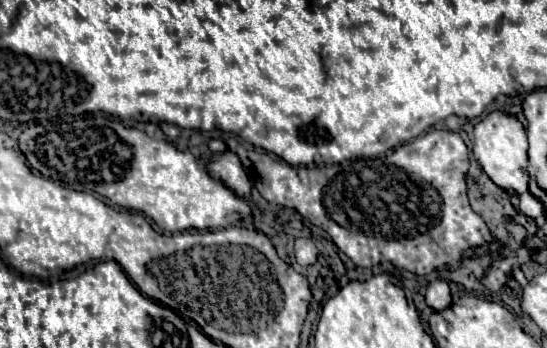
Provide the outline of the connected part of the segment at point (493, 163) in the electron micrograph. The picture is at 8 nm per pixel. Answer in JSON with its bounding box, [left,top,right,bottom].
[473,112,529,194]

